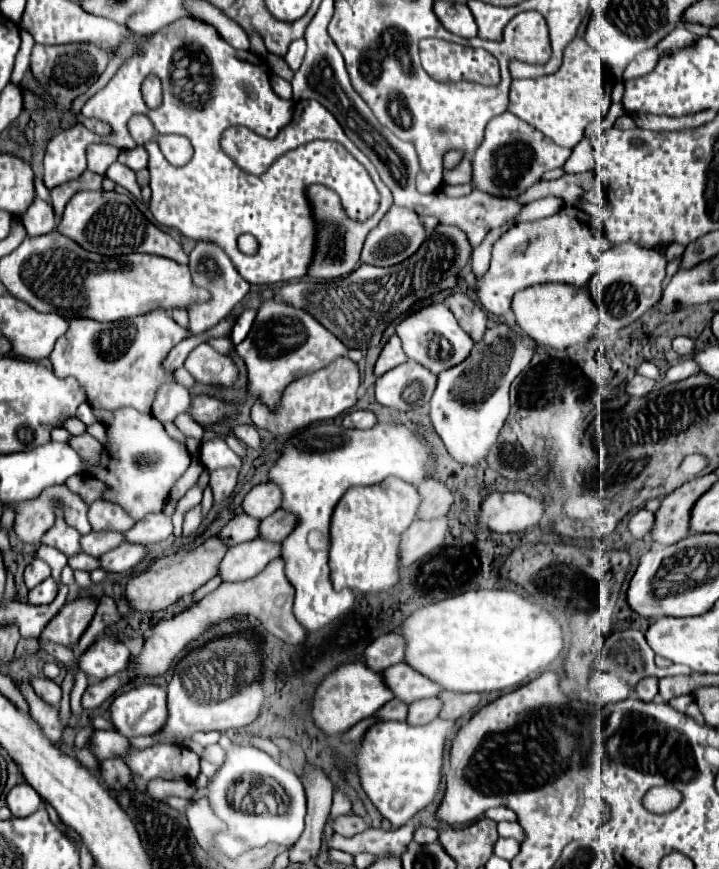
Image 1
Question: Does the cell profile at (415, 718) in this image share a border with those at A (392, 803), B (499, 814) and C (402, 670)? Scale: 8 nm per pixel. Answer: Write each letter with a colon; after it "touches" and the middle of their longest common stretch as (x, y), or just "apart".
A: touches (420, 724)
B: apart
C: touches (422, 699)

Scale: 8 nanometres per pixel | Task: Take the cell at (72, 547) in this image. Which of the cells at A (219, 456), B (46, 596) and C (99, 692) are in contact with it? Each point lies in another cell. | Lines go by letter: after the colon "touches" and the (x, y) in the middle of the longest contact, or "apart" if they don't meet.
A: apart
B: apart
C: apart

